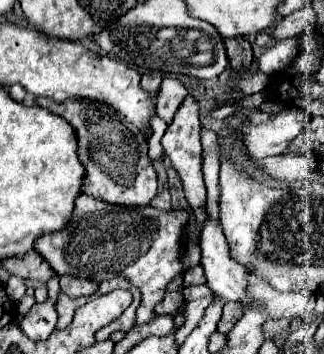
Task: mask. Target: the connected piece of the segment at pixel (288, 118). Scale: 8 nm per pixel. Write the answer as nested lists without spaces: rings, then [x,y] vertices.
[[[284,107],[268,123],[262,125],[242,125],[240,141],[244,145],[248,159],[264,159],[270,155],[280,155],[286,151],[288,143],[296,139],[304,125],[308,123],[308,113],[296,107]]]

